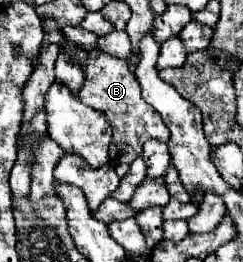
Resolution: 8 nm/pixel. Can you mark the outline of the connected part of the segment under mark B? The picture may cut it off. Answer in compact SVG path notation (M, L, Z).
M43 21L43 29L45 29L45 39L43 39L43 47L57 43L63 49L71 49L73 61L81 63L83 71L85 71L85 85L79 91L79 99L81 103L103 111L107 121L113 127L113 141L111 141L111 163L119 165L119 163L133 163L135 157L139 157L143 153L143 145L149 139L159 139L159 141L167 141L169 139L169 129L163 125L163 119L159 117L159 113L155 113L155 109L151 109L151 105L147 105L147 101L143 101L141 97L141 89L139 89L139 81L133 73L133 69L129 67L127 59L119 59L119 57L111 57L103 51L93 51L87 53L83 49L79 49L77 45L69 43L61 31L57 29L57 25L53 21Z

